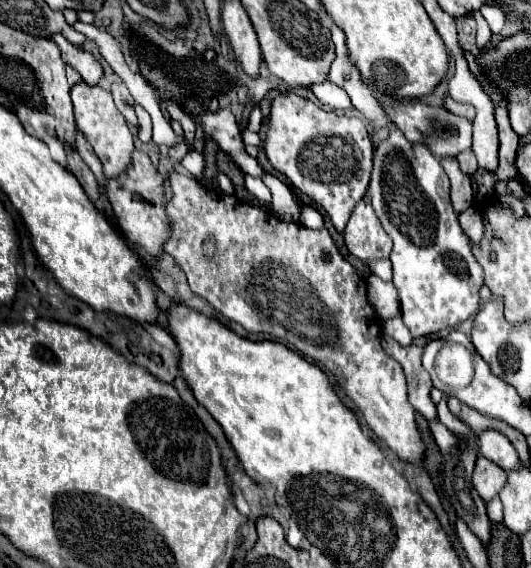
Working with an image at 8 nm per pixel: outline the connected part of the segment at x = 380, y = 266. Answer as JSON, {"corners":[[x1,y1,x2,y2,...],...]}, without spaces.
{"corners":[[377,259,377,261,367,261,367,265,371,267,373,275,381,277,383,281,391,281,393,279,393,269,389,265,389,259]]}

